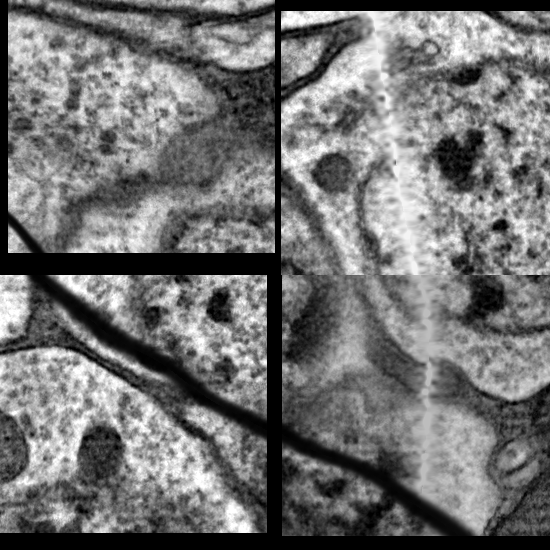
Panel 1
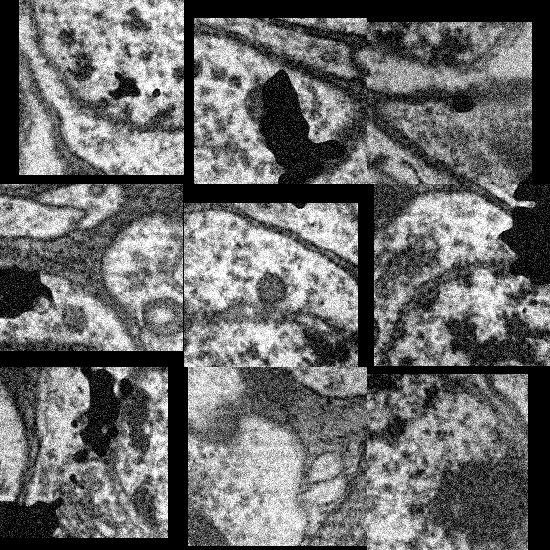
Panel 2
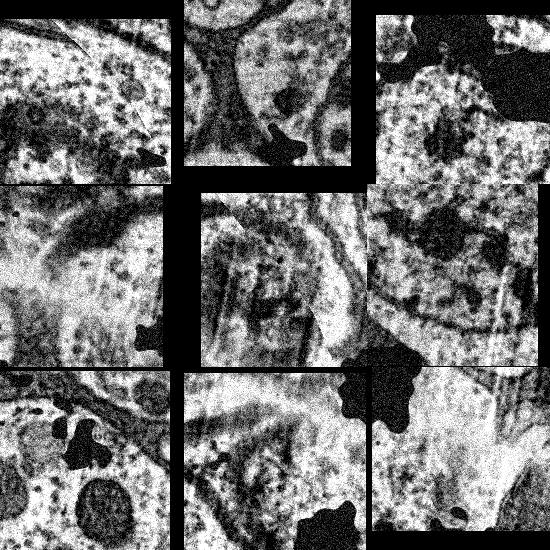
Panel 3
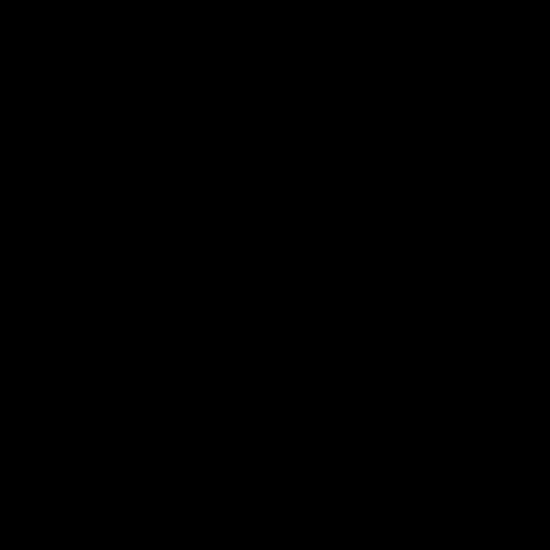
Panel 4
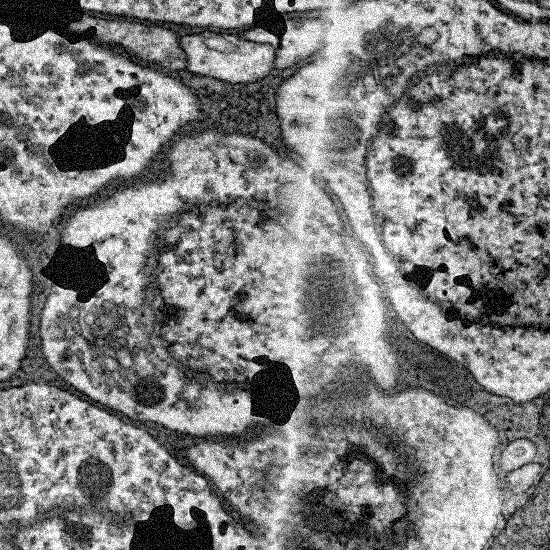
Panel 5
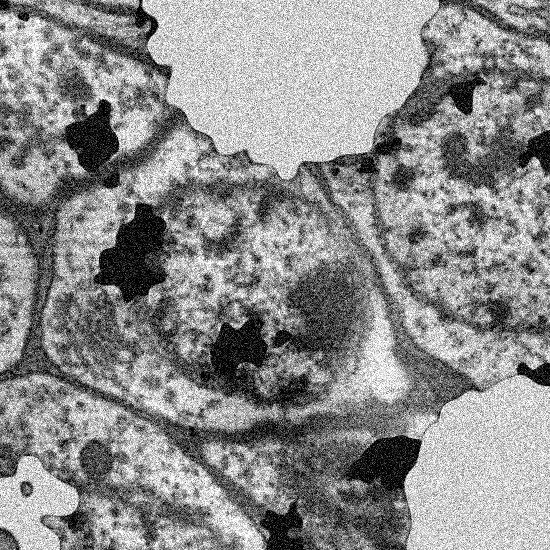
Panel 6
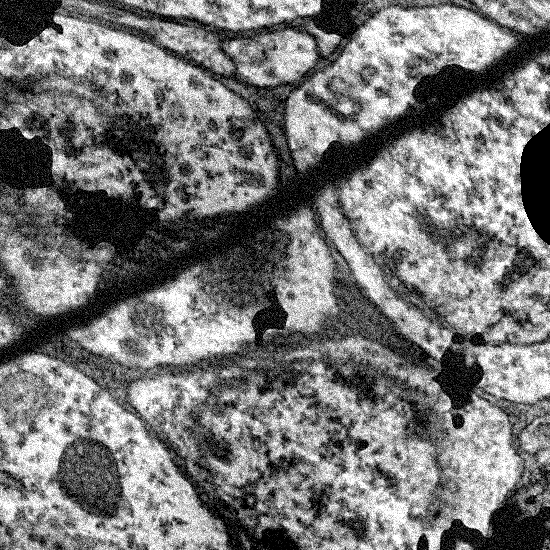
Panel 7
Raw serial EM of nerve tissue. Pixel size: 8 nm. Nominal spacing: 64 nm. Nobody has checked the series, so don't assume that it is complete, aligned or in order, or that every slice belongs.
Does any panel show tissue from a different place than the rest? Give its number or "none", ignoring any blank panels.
none

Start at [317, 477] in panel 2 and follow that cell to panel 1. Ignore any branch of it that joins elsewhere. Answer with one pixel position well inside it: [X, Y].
[511, 457]

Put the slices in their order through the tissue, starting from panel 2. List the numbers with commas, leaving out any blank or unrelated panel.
2, 6, 5, 1, 3, 7

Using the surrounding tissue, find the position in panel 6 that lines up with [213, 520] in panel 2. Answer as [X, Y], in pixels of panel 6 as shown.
[392, 525]

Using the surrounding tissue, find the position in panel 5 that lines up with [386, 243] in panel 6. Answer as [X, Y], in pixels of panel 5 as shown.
[387, 233]

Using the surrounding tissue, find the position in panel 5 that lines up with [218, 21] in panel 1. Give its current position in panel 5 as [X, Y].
[215, 32]

